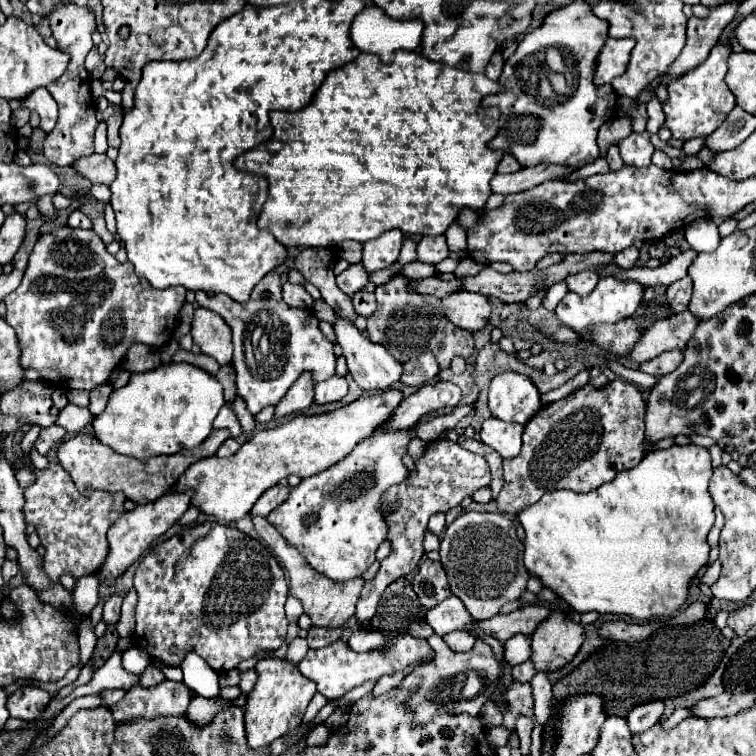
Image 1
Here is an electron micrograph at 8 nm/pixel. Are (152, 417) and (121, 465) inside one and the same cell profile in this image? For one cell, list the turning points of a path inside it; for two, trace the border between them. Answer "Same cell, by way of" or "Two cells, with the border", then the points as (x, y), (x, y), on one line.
Two cells, with the border (94, 432), (95, 436), (103, 444), (111, 448), (112, 451), (140, 461), (162, 455), (175, 455), (183, 450), (198, 447)

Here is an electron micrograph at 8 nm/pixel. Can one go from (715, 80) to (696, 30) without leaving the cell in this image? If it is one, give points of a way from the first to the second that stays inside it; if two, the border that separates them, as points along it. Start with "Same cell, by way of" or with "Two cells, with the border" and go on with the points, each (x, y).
Two cells, with the border (666, 88), (673, 80), (684, 76), (687, 72), (691, 72), (691, 70), (695, 70), (699, 64), (702, 64), (718, 43)

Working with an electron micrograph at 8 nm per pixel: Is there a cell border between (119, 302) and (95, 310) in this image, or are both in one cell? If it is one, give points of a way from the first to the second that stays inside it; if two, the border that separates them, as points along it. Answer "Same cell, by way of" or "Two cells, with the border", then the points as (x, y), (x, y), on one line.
Same cell, by way of (106, 307)

